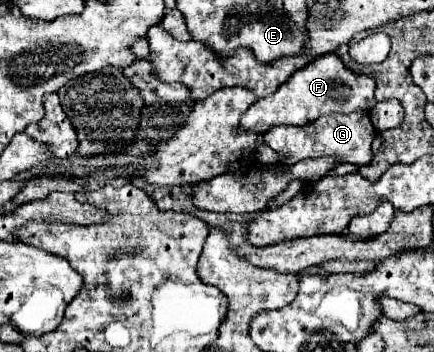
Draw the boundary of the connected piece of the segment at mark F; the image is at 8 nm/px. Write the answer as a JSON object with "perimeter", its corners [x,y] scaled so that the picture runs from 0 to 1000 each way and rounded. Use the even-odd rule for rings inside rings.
{"perimeter":[[[760,148],[710,188],[682,199],[664,233],[654,233],[627,273],[590,284],[553,335],[553,369],[558,375],[590,375],[613,381],[627,358],[641,352],[673,352],[673,358],[700,358],[710,347],[724,347],[742,324],[760,318],[806,318],[806,313],[853,313],[866,295],[862,284],[862,222],[825,222],[820,210],[806,210],[797,188],[788,188],[788,170]]]}

